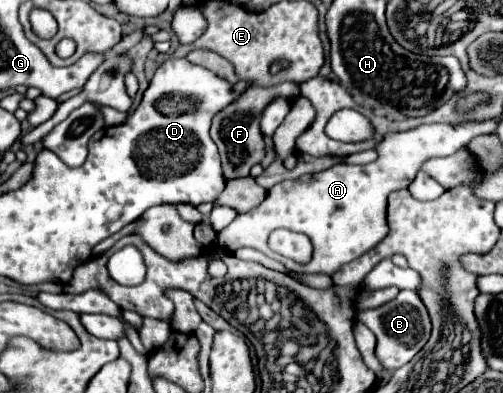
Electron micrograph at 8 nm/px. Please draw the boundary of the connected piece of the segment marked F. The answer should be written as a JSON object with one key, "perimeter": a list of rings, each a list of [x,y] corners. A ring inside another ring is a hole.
{"perimeter":[[[284,81],[284,83],[272,85],[272,87],[250,87],[248,91],[244,91],[244,95],[238,101],[234,101],[226,109],[222,109],[212,119],[210,137],[218,145],[218,151],[220,151],[220,157],[222,157],[222,167],[224,167],[224,177],[226,179],[246,177],[248,171],[250,171],[250,167],[262,161],[262,157],[264,157],[264,141],[260,137],[260,115],[262,115],[264,107],[274,97],[278,97],[278,95],[296,99],[300,95],[298,93],[298,85],[294,81]]]}

